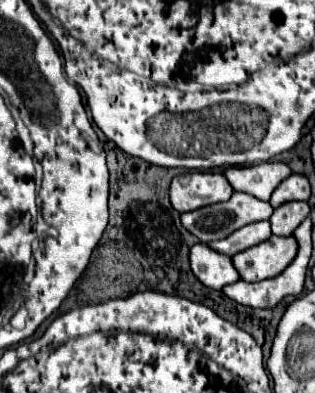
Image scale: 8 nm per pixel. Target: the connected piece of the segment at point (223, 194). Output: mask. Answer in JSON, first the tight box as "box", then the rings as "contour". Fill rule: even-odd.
{"box":[169,171,233,213],"contour":[[[187,171],[183,175],[177,175],[169,187],[171,205],[179,213],[187,213],[193,209],[227,201],[231,193],[233,187],[229,185],[223,173]]]}

